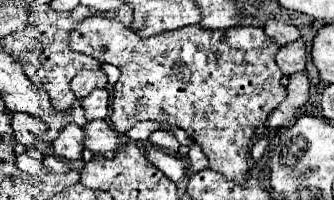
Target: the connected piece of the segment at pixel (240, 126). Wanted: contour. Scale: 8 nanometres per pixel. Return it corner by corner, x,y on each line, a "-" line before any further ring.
89,16
75,24
67,46
75,52
109,62
121,70
119,82
113,86
111,96
111,126
125,134
141,120
169,122
189,134
189,138
201,146
209,158
209,168
243,184
249,172
249,144
255,134
255,126
265,124
269,112
277,108
287,90
281,86
281,70
275,62
279,46
255,26
233,26
227,30
203,30
199,26
183,26
173,32
163,32
151,38
139,38
131,28
125,28
119,20
105,16

